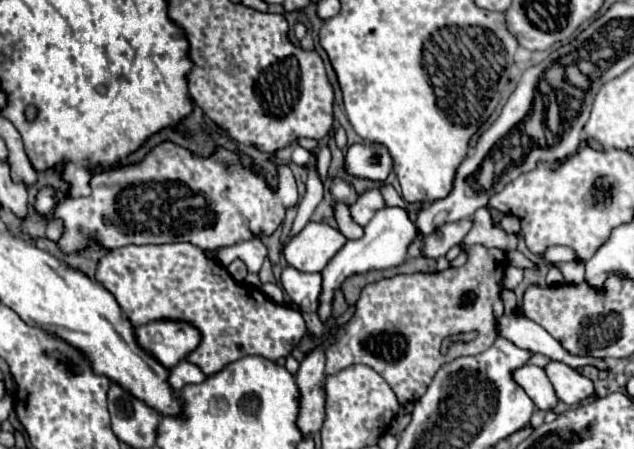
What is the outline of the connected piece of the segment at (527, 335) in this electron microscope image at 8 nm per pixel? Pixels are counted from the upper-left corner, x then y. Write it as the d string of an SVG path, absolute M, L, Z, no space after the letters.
M512 314L512 316L502 316L498 320L498 334L510 342L514 342L522 350L534 350L536 354L544 354L550 360L560 360L572 368L584 368L584 366L594 366L598 370L608 370L606 360L590 358L590 356L572 356L568 354L558 340L554 340L542 326L536 322Z

